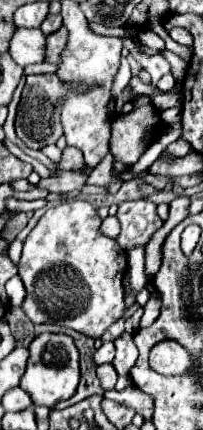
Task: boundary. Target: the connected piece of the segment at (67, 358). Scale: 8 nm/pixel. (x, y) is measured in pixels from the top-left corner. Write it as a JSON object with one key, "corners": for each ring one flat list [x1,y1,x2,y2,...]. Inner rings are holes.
{"corners":[[42,333,30,343,28,351,30,359,26,365,26,373,22,375,20,387,30,395,32,405,44,405,52,409,58,401,70,399,80,383,80,353,72,337,64,333]]}

